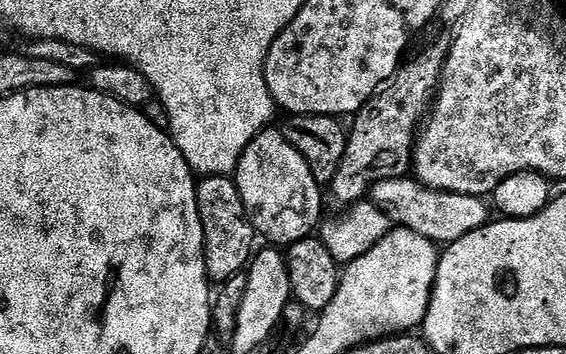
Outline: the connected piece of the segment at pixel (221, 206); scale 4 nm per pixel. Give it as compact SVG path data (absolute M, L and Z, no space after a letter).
M228 176L201 177L196 183L196 199L204 229L204 263L209 279L219 284L230 280L230 276L245 273L252 260L258 235L242 204L235 181Z

